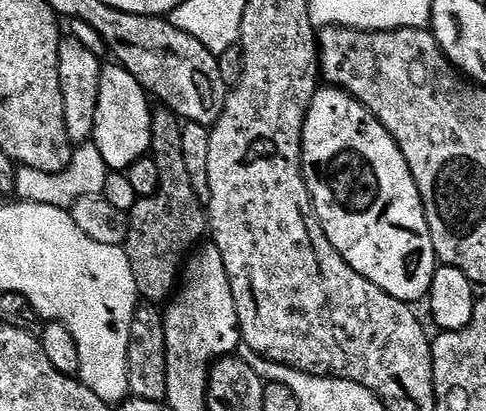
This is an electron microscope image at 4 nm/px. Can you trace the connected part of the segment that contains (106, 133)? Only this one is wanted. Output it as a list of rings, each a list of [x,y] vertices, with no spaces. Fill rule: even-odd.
[[[119,65],[101,66],[98,85],[98,113],[94,117],[91,142],[102,153],[109,172],[127,172],[134,161],[145,158],[152,149],[152,112],[148,92]]]

